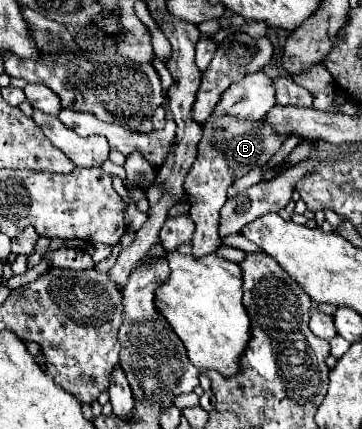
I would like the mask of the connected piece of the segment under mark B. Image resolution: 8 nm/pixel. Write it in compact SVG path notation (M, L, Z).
M227 113L211 115L203 123L203 139L199 141L197 161L189 169L185 177L185 195L189 197L191 209L189 217L195 223L195 235L193 235L193 255L209 255L221 245L221 237L217 233L217 217L219 209L223 207L227 199L227 187L247 175L251 169L259 169L279 153L283 143L293 133L279 133L275 127L269 125L269 121L263 119L243 119L243 117L229 117Z

